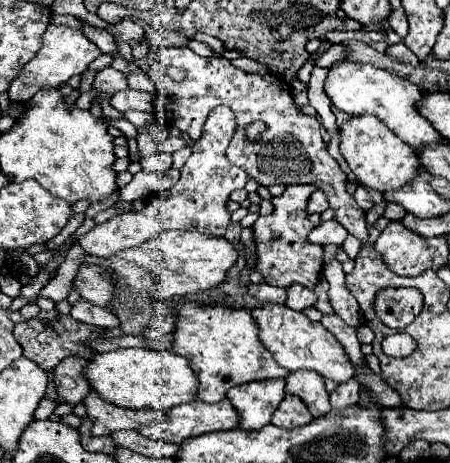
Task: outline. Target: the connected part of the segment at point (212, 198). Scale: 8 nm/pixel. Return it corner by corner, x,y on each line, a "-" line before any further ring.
218,106
206,120
202,138
192,146
192,156
180,170
180,180
166,192
154,195
140,212
114,216
108,222
96,224
90,232
78,238
80,248
98,258
110,258
116,252
140,246
168,230
198,230
212,236
224,236
230,224
230,212
226,208
228,196
236,188
244,188
248,174
238,166
232,166
226,158
226,148
236,132
236,118
226,106

